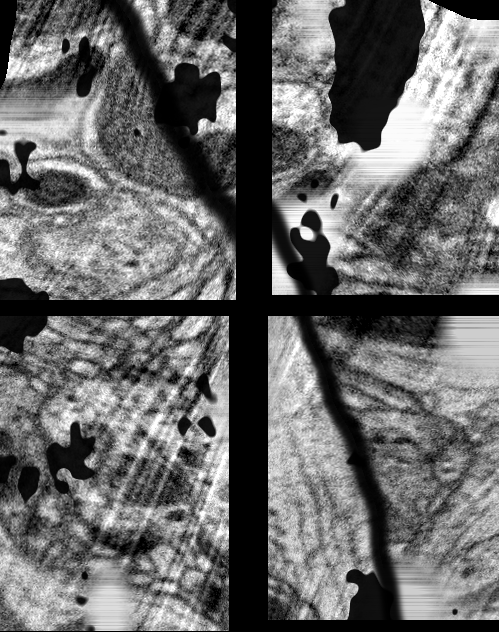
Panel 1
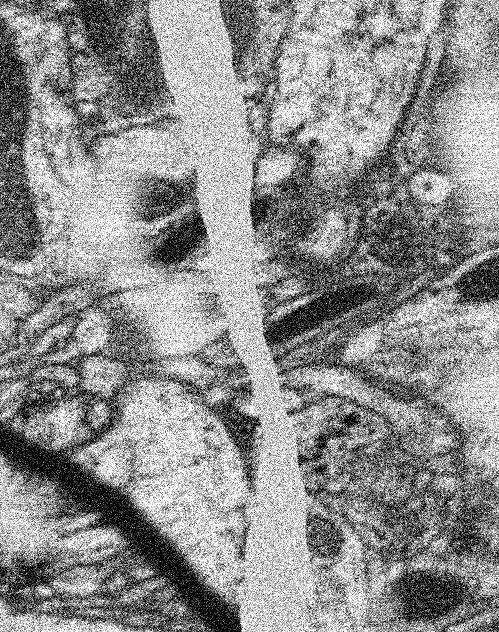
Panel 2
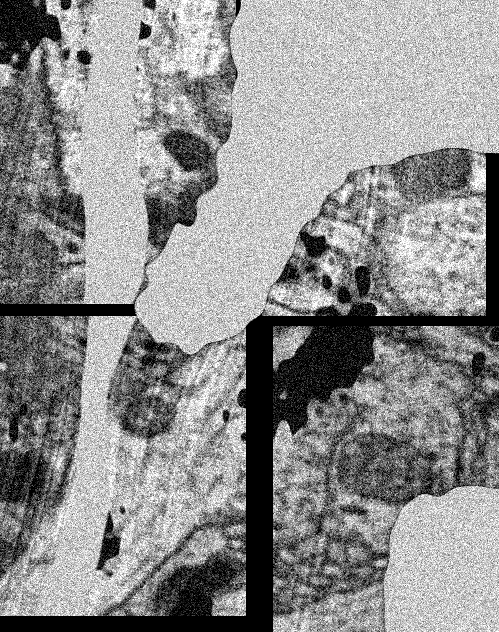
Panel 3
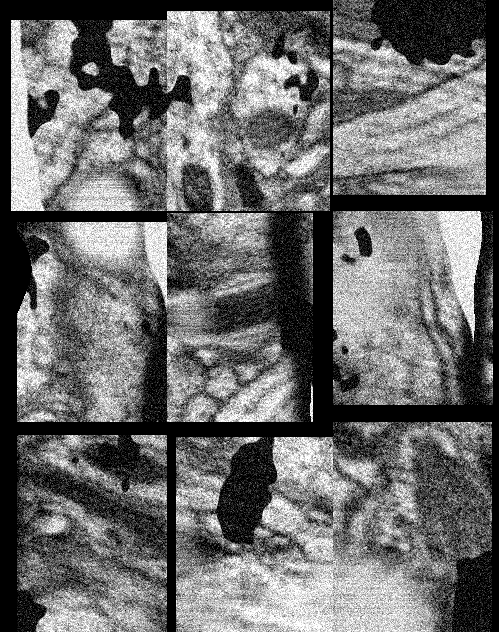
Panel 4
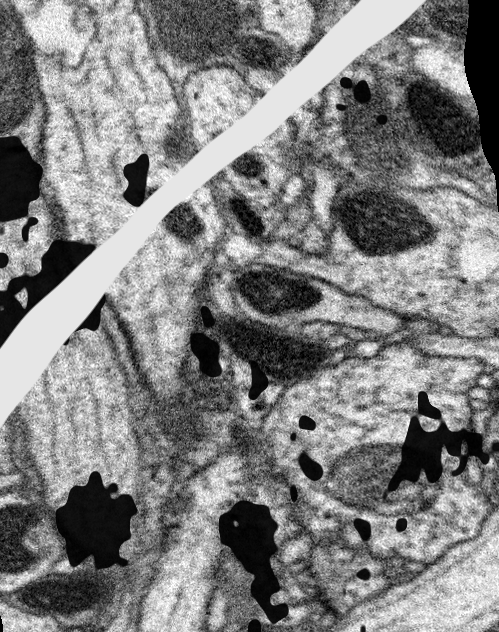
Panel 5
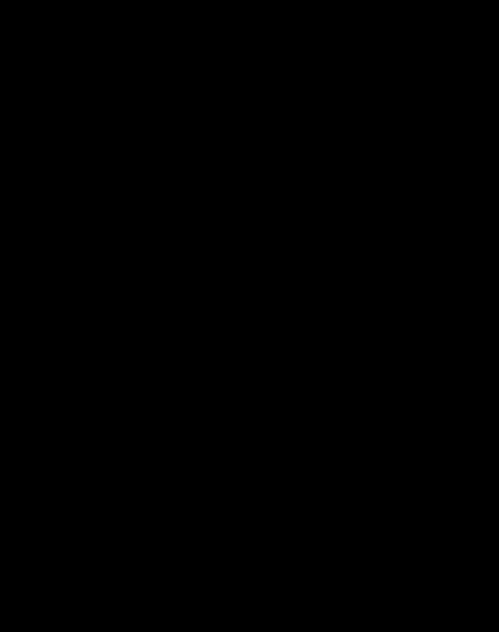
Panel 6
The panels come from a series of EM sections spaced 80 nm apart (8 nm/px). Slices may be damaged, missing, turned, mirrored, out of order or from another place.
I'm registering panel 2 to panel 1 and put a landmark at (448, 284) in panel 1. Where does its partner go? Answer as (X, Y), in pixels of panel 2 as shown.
(369, 262)

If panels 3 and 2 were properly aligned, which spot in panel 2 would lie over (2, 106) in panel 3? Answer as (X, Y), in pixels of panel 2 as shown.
(427, 185)

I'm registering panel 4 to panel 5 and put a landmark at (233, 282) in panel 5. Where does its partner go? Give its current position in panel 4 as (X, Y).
(84, 451)

